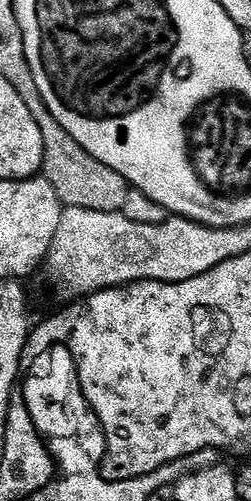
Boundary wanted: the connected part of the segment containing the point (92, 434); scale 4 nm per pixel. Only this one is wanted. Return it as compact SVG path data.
M64 344L43 351L23 373L25 406L37 432L47 442L56 468L64 476L96 474L104 460L106 435L97 413L89 406L79 383L71 351Z

